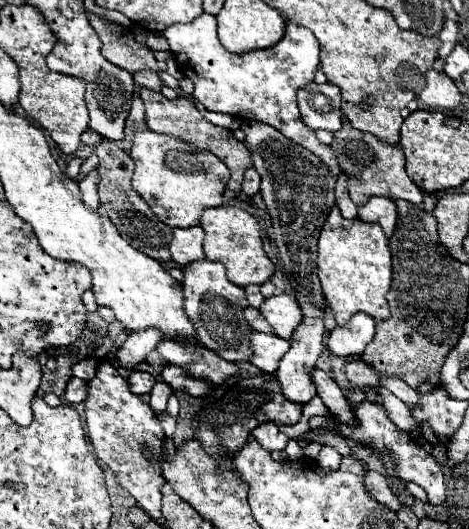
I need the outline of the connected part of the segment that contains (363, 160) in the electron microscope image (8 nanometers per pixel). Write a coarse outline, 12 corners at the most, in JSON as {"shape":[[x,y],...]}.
{"shape":[[346,118],[332,152],[356,206],[372,196],[422,204],[400,146]]}

